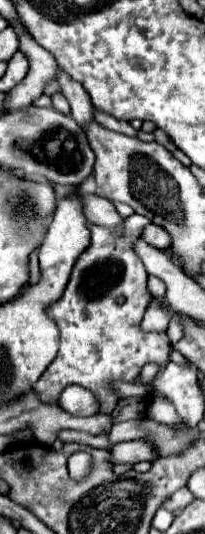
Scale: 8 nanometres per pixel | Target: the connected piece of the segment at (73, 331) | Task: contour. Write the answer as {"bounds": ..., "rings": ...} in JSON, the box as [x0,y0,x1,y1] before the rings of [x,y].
{"bounds":[34,214,170,414],"rings":[[[132,214],[124,220],[122,236],[100,226],[90,226],[90,248],[78,258],[62,298],[48,306],[48,314],[56,320],[60,332],[60,348],[48,370],[34,382],[34,392],[44,404],[58,404],[64,388],[78,384],[98,398],[102,414],[112,414],[120,400],[114,392],[114,382],[136,382],[144,364],[164,366],[170,360],[168,334],[144,332],[140,328],[152,294],[146,288],[148,274],[134,254],[132,242],[142,234],[146,224],[152,224],[152,220]]]}

